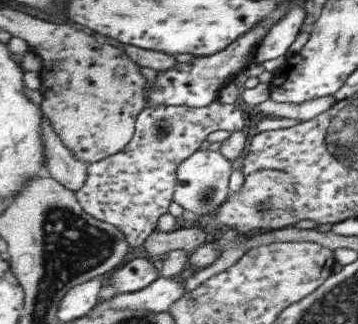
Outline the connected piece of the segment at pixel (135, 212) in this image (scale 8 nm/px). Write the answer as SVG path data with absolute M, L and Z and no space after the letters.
M215 101L207 107L189 107L183 105L155 105L148 106L138 115L134 138L121 153L110 155L109 158L92 163L88 169L85 185L76 193L82 209L95 219L104 223L114 224L119 228L130 245L144 245L146 240L157 230L159 217L170 213L174 204L174 193L178 182L178 169L181 163L189 159L201 149L203 141L213 131L221 129L229 132L241 131L245 127L245 113L237 108L237 103L225 104Z

